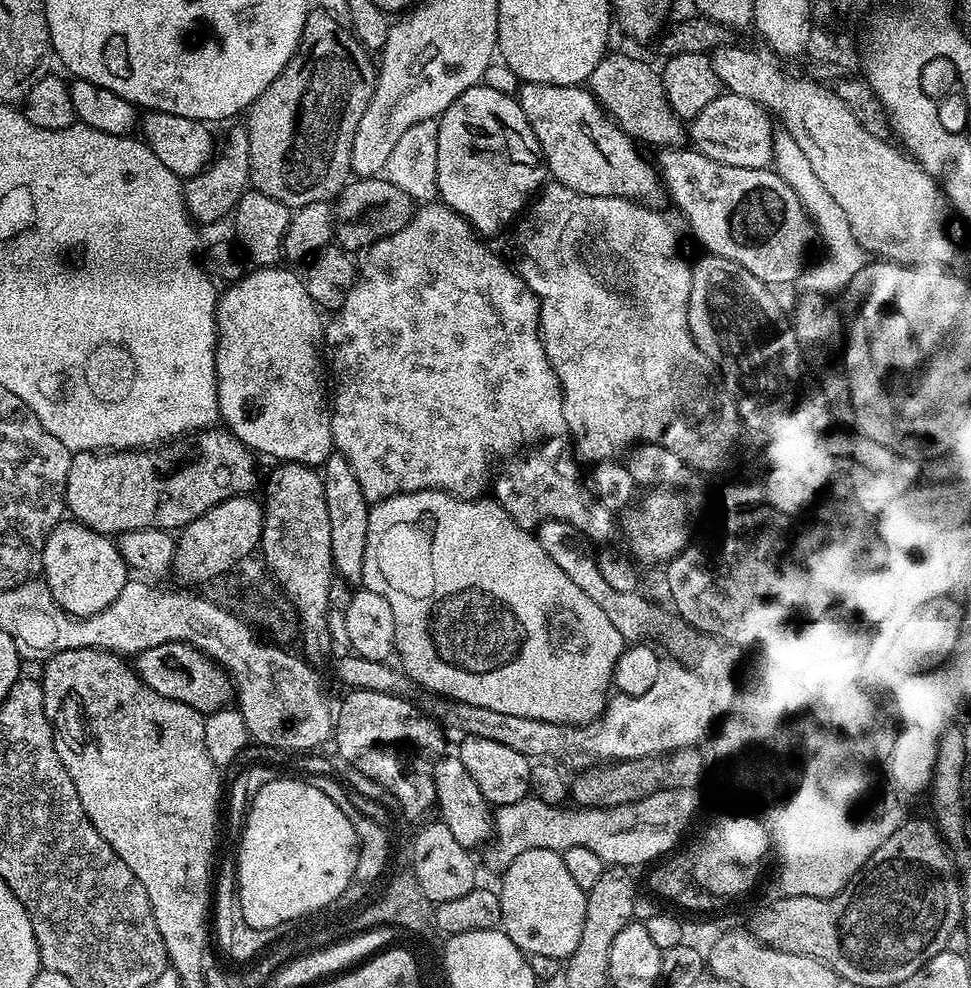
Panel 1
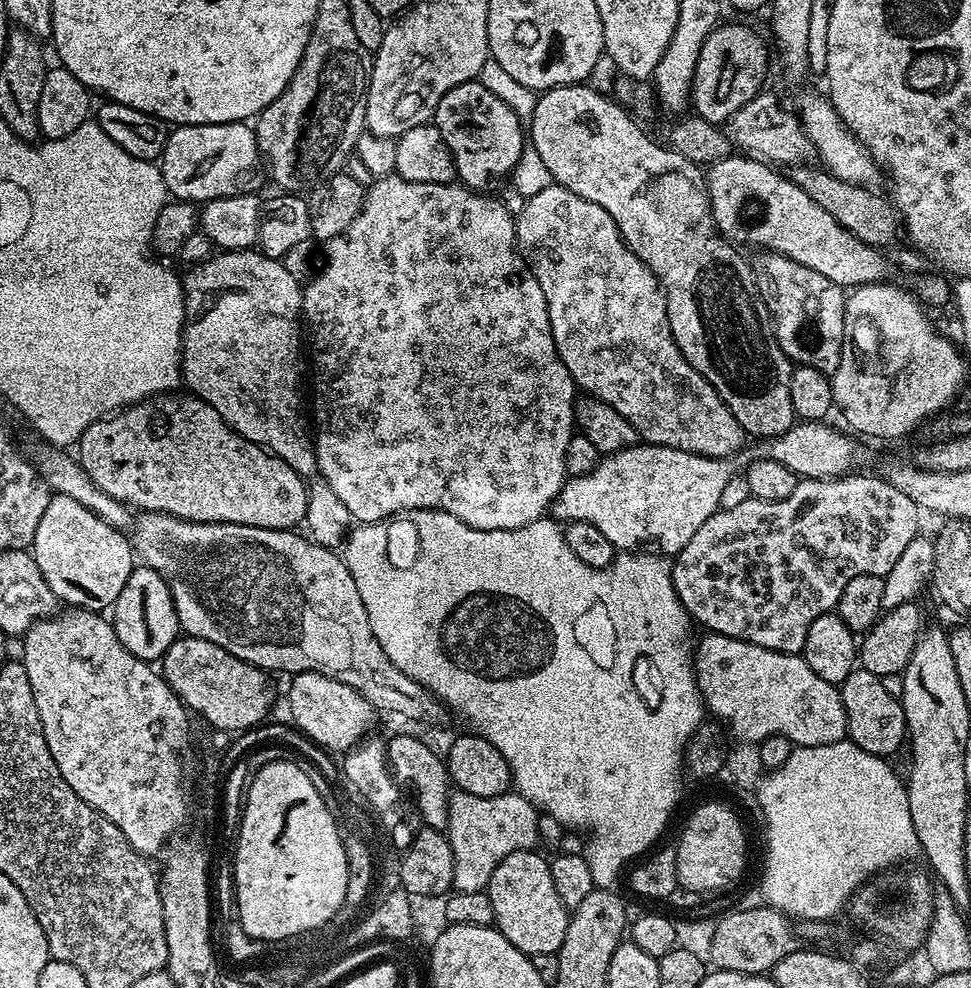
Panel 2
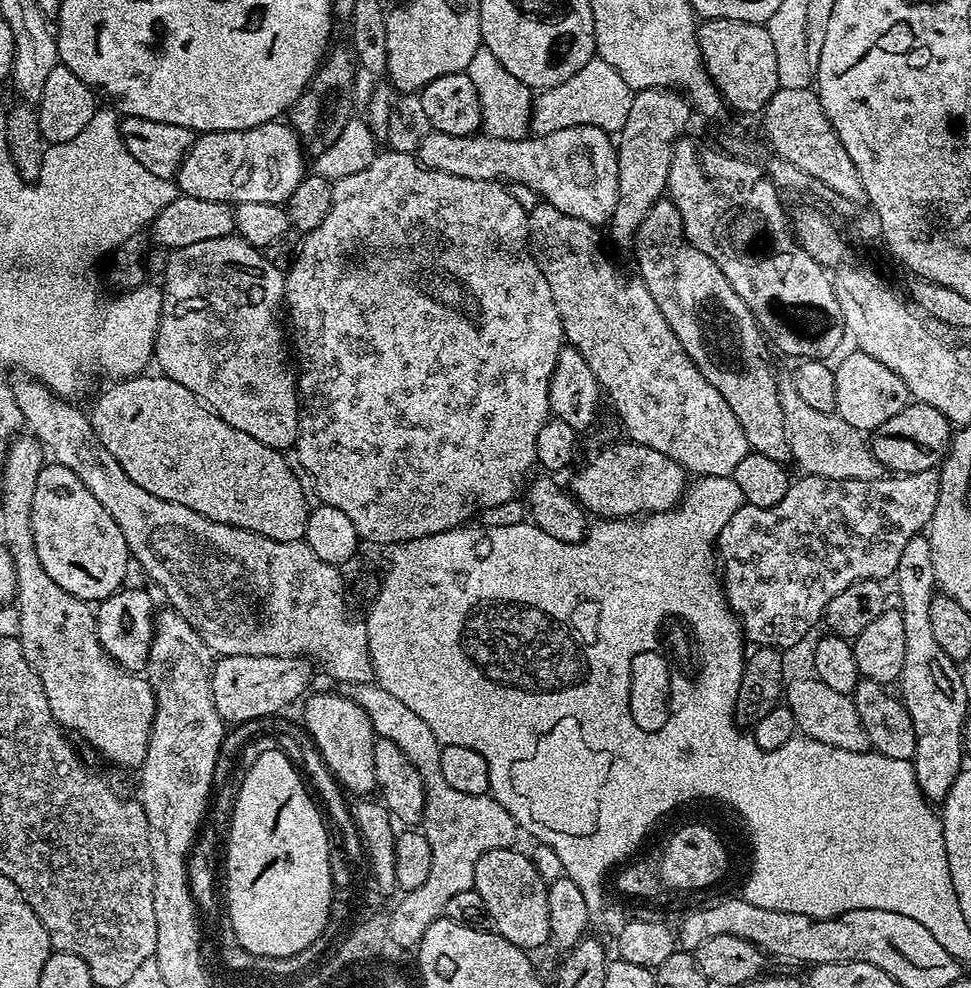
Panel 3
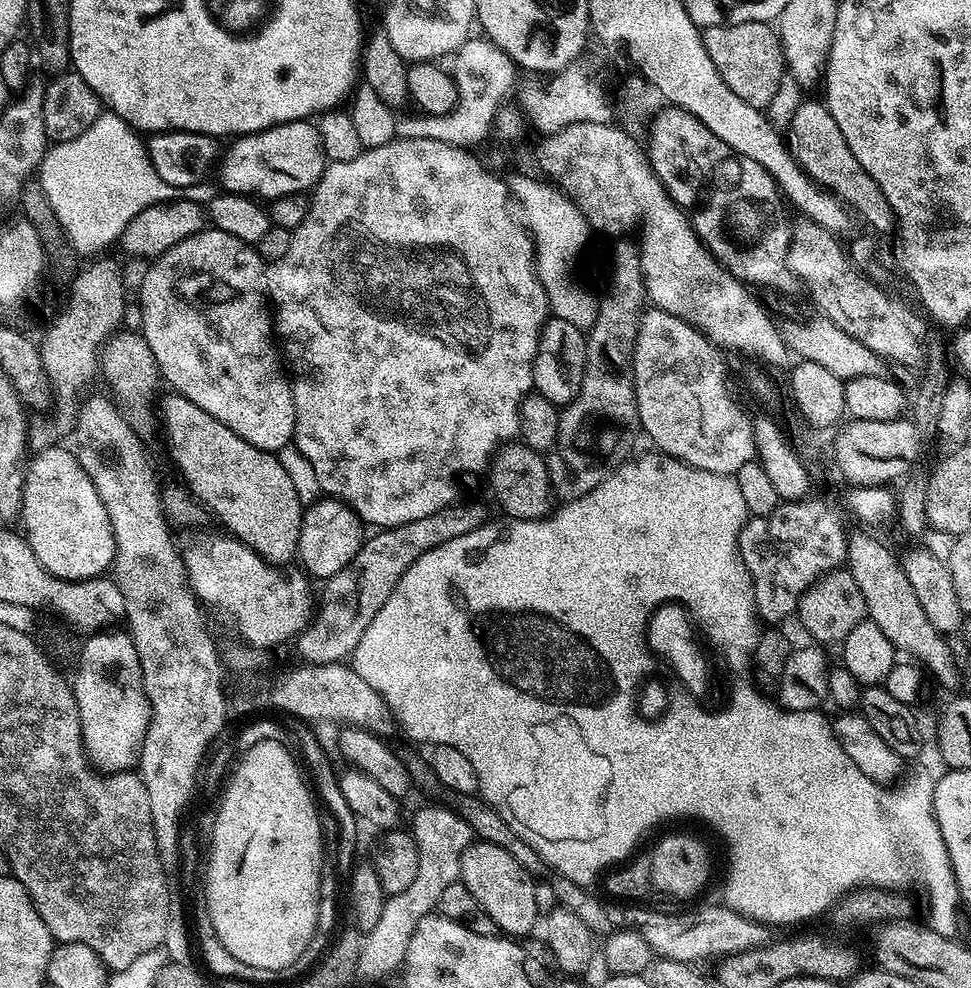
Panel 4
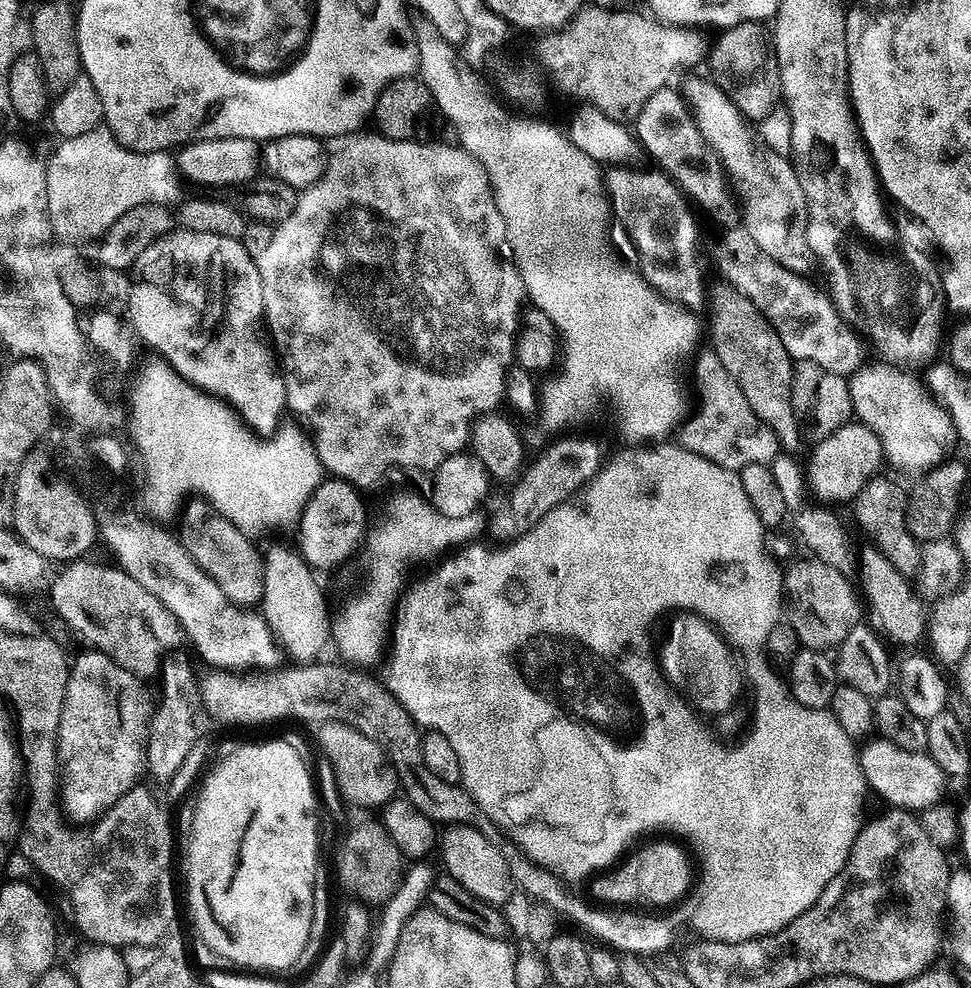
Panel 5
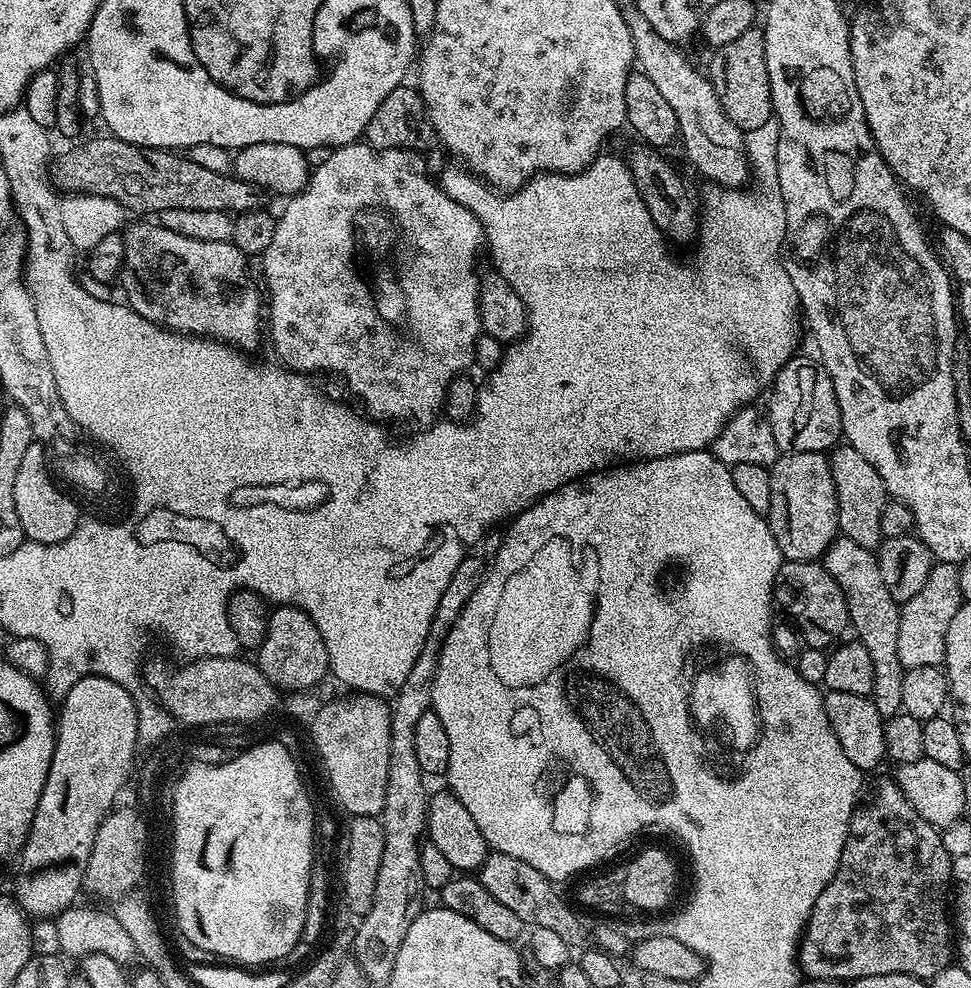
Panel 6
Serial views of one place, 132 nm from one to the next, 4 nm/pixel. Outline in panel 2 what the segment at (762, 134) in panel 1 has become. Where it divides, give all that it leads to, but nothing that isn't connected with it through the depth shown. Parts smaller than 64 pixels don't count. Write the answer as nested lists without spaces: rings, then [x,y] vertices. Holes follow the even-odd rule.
[[[761,91],[726,122],[729,140],[739,151],[776,166],[807,163],[815,157],[815,148],[805,135],[799,117],[778,106],[777,96],[768,91]]]

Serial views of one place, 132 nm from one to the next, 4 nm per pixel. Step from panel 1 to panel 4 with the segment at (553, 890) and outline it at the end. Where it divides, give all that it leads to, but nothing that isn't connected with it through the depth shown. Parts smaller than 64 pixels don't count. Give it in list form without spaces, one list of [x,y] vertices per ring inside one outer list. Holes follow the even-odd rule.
[[[481,839],[469,844],[460,859],[459,883],[464,884],[466,890],[470,890],[470,894],[474,894],[474,898],[478,898],[478,906],[482,906],[482,910],[486,910],[486,914],[490,914],[490,918],[494,918],[501,933],[512,938],[521,938],[520,936],[526,935],[535,924],[537,927],[538,913],[534,906],[534,890],[537,881],[534,879],[533,873],[526,871],[518,862],[514,862],[514,858],[510,854],[506,854],[506,850],[502,850],[502,846],[494,846]]]

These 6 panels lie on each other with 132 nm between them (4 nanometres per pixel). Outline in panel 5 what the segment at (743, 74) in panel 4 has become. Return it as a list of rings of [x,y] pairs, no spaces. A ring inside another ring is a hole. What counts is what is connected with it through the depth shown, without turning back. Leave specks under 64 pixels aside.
[[[754,20],[725,27],[721,32],[724,33],[716,41],[711,41],[706,57],[710,78],[724,91],[726,98],[734,102],[745,120],[762,121],[777,108],[780,96],[780,74],[776,71],[776,57],[769,33],[763,23]]]

